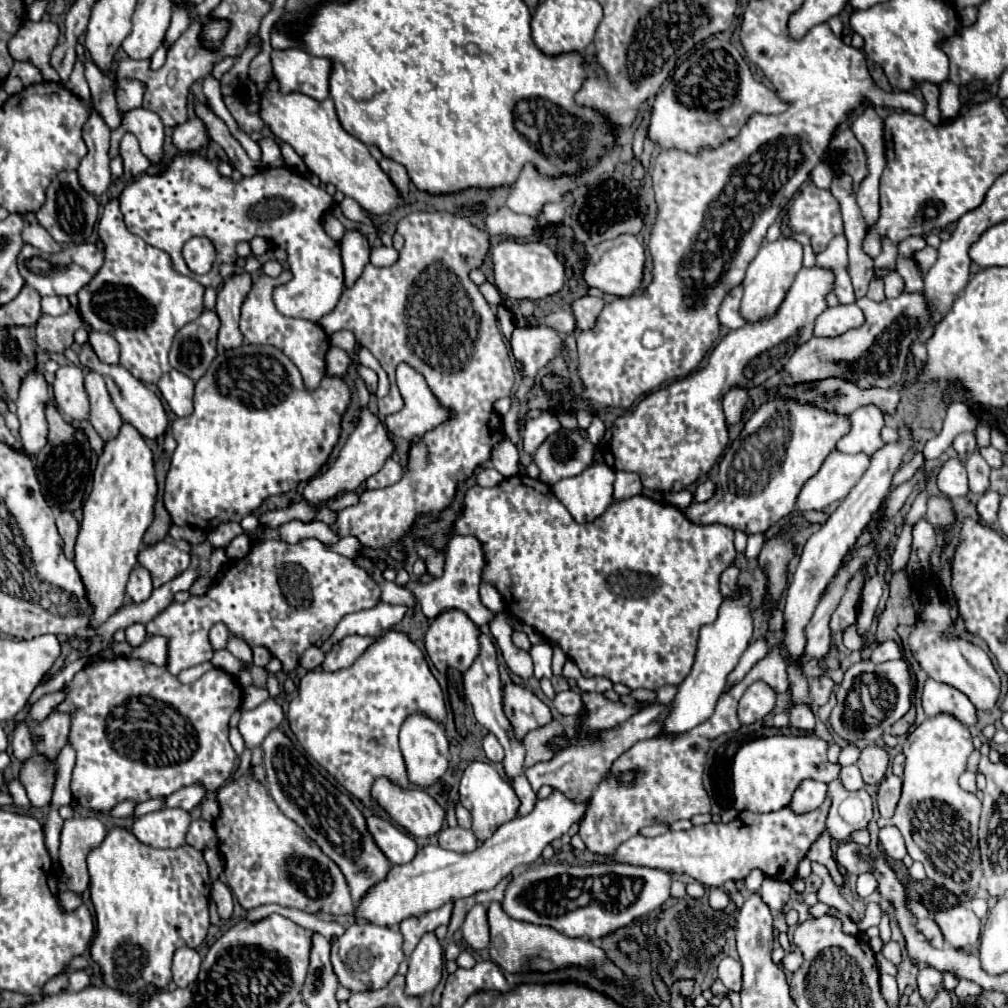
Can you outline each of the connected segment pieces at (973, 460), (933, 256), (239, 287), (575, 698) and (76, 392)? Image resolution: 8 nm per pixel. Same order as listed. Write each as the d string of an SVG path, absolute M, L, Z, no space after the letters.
M973 452L967 462L965 468L969 472L969 488L975 494L983 494L989 488L989 464L985 462L985 458L979 452Z
M925 246L923 250L917 250L917 252L913 254L913 260L919 264L919 274L925 276L925 272L927 272L927 270L935 264L935 260L937 260L937 250L931 248L931 246Z
M233 274L227 278L217 294L217 316L221 320L221 330L219 330L219 350L231 350L239 348L243 344L243 336L239 332L239 310L241 304L251 290L251 274Z
M567 690L567 692L559 692L553 700L553 706L557 712L565 714L565 716L579 716L583 714L583 698L579 692Z
M75 364L61 366L55 372L55 402L57 408L73 420L87 420L89 418L89 398L83 386L85 372Z

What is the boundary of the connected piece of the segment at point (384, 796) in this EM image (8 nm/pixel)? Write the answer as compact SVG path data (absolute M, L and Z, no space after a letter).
M379 776L379 778L373 780L371 798L391 816L391 820L395 820L411 836L433 836L443 826L443 818L445 818L443 808L437 804L437 800L433 796L429 796L421 788L401 788L399 784L391 782L389 778Z

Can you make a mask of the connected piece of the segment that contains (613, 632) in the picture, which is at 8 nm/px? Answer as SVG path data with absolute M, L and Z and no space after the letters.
M521 474L505 478L495 488L475 486L475 488L467 490L467 494L465 494L465 512L455 522L455 534L471 534L483 544L483 554L485 554L485 560L487 560L487 564L483 568L483 582L493 584L501 592L503 600L505 600L505 608L515 618L519 618L521 622L537 628L547 642L551 642L551 644L557 642L563 648L563 652L579 666L583 678L605 676L613 684L619 682L619 684L625 684L629 688L645 688L645 690L655 690L655 688L661 688L665 684L677 686L689 674L689 670L693 666L693 658L695 658L699 630L701 630L701 626L705 626L705 624L709 624L717 618L717 610L723 602L723 596L719 592L719 576L735 560L733 530L729 526L723 526L723 524L709 524L709 526L691 524L679 508L675 508L667 502L659 504L659 502L655 502L651 498L645 498L645 496L633 496L629 500L615 502L593 522L579 524L571 518L567 508L555 498L555 494L551 492L551 488L545 482L533 480L533 478L521 476Z

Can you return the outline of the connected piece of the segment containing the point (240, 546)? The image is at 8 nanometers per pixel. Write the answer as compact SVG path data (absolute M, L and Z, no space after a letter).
M245 534L237 536L237 538L227 546L225 552L227 552L227 556L229 556L231 560L241 560L241 558L245 558L247 552L249 552L249 538L247 538Z

